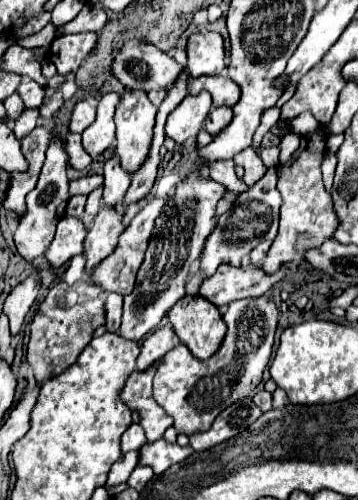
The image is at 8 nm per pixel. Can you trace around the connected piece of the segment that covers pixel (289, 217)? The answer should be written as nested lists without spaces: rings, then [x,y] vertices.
[[[320,126],[318,130],[300,136],[300,148],[292,154],[292,158],[278,168],[278,192],[282,196],[282,208],[280,208],[280,230],[276,240],[272,242],[272,248],[268,250],[266,260],[262,262],[264,272],[276,272],[280,264],[300,264],[304,260],[306,248],[316,248],[324,244],[324,240],[332,238],[332,232],[336,230],[336,214],[332,212],[332,198],[326,192],[322,184],[322,170],[320,164],[326,154],[326,138],[330,136],[330,130],[326,126]]]

